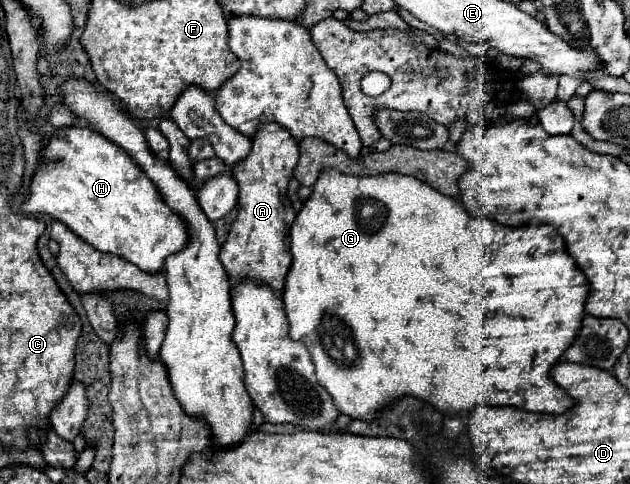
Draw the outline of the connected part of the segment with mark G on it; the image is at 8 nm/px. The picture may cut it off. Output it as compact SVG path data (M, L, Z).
M323 170L321 176L317 178L315 186L313 186L313 192L311 196L303 202L303 208L297 212L295 216L295 222L291 226L291 254L293 254L293 262L291 262L291 268L287 272L287 278L285 278L285 290L283 290L283 306L285 306L285 314L287 314L287 320L289 320L289 336L293 340L301 340L309 354L311 354L311 360L315 364L315 374L317 374L317 380L319 384L331 394L333 398L333 404L337 406L337 410L341 414L347 414L351 418L361 418L361 420L373 420L377 410L387 404L389 400L393 400L395 396L401 396L401 394L413 394L429 404L433 404L439 412L451 412L451 414L461 414L461 412L469 412L473 410L477 404L493 404L493 406L513 406L513 408L519 408L519 410L525 410L525 412L539 412L539 414L559 414L559 412L565 412L569 406L573 406L573 400L565 394L565 390L561 390L555 382L551 382L549 378L549 370L553 368L553 364L559 362L561 354L565 352L565 346L569 346L569 342L573 342L573 334L577 334L577 326L581 326L581 318L585 314L585 294L589 292L589 284L587 284L587 278L579 274L577 270L577 264L573 262L573 258L567 256L567 250L565 250L565 242L563 238L557 234L557 230L551 226L551 224L541 224L541 226L533 226L533 224L523 224L523 226L517 226L517 228L511 228L511 226L503 226L499 222L495 222L493 218L477 218L477 216L471 216L463 204L457 200L457 198L451 198L451 196L445 196L437 190L433 190L429 184L413 178L413 176L405 176L405 174L397 174L397 172L391 172L391 174L377 174L377 176L351 176L351 174L341 174L337 170Z

